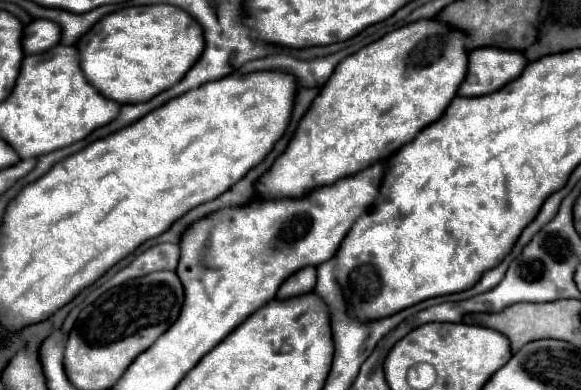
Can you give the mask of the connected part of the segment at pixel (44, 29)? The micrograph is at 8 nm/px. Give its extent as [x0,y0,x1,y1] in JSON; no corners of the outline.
[23,19,61,55]

